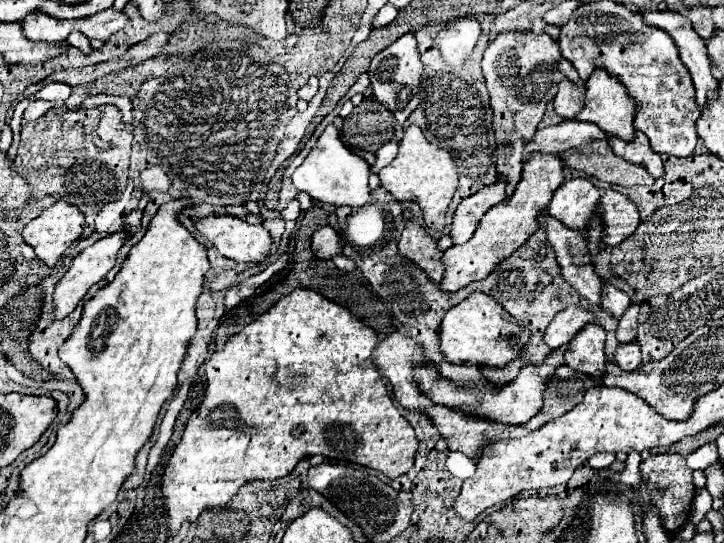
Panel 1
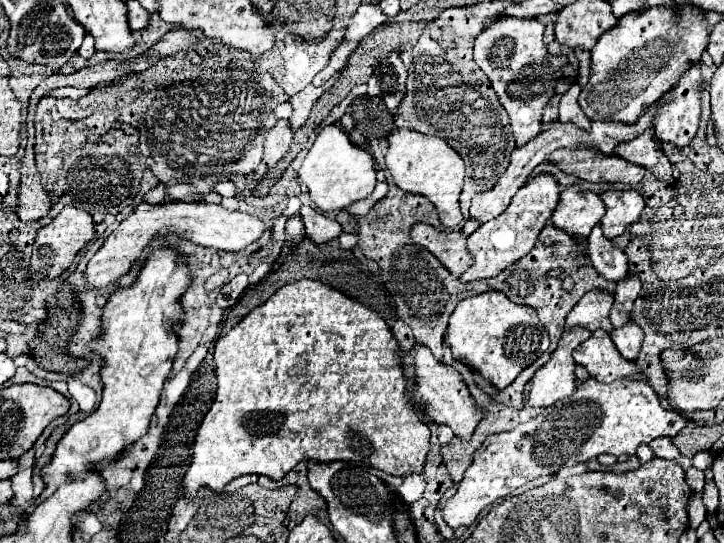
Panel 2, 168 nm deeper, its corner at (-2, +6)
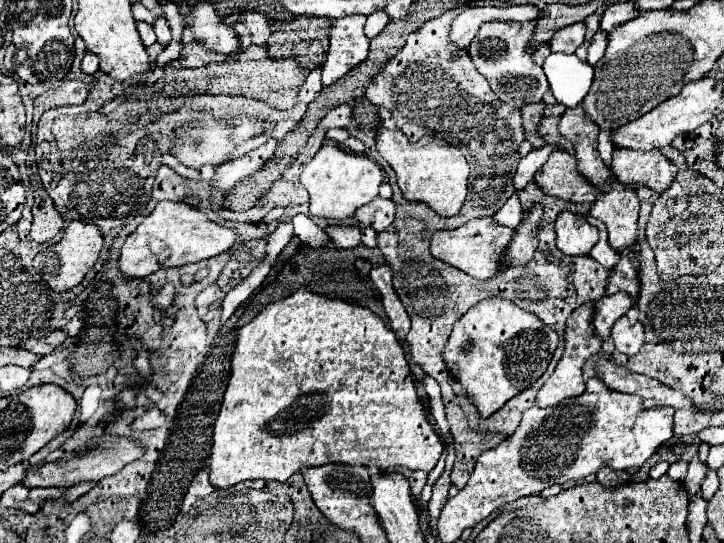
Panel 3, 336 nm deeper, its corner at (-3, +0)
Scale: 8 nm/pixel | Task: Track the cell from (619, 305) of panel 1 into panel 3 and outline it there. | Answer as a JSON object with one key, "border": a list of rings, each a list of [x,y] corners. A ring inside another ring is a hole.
{"border":[[[587,215],[587,219],[593,223],[593,225],[597,225],[599,227],[599,241],[597,241],[597,251],[591,251],[591,257],[595,259],[595,261],[599,261],[605,269],[613,269],[617,263],[619,263],[619,259],[623,257],[623,253],[621,251],[609,251],[609,243],[607,243],[607,231],[605,231],[605,227],[603,227],[603,223],[601,221],[597,221],[597,219],[593,219],[593,217],[589,217]]]}

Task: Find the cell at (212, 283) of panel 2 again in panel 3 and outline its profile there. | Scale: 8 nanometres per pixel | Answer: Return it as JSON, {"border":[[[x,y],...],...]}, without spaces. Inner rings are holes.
{"border":[[[213,283],[213,285],[209,285],[209,287],[205,287],[201,293],[199,293],[199,297],[197,297],[197,307],[211,307],[211,305],[215,305],[219,299],[221,299],[221,289]]]}

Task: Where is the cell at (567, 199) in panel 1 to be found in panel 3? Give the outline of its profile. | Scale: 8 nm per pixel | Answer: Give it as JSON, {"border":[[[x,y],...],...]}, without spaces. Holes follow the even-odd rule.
{"border":[[[569,209],[561,211],[555,221],[557,249],[565,255],[589,255],[591,247],[599,239],[599,229],[593,227],[583,213]]]}

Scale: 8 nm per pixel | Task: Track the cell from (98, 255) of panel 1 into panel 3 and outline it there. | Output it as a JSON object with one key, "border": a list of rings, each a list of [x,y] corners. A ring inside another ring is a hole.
{"border":[[[161,201],[153,213],[149,213],[143,223],[127,235],[123,249],[119,251],[117,267],[125,279],[143,279],[161,267],[177,267],[227,253],[237,239],[239,233],[233,227],[211,221],[203,211],[185,203]]]}

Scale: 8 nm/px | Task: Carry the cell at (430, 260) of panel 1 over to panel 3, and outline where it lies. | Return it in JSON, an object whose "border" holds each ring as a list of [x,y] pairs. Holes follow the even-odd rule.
{"border":[[[483,217],[483,219],[473,219],[453,231],[435,231],[429,249],[431,249],[431,255],[437,257],[439,261],[449,263],[475,279],[489,279],[497,275],[499,257],[507,247],[507,243],[511,241],[511,235],[513,235],[513,229],[501,227],[489,217]]]}

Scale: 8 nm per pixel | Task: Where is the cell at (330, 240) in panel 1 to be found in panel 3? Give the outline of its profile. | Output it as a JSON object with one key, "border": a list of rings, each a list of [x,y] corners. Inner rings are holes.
{"border":[[[295,215],[291,221],[295,227],[295,235],[309,247],[323,247],[331,241],[331,237],[309,215]]]}

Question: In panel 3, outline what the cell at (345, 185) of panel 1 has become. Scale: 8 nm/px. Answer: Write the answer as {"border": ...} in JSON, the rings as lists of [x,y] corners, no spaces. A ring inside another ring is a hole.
{"border":[[[323,145],[301,173],[301,183],[309,191],[313,217],[349,219],[359,207],[377,197],[379,185],[383,183],[383,171],[375,161],[363,155],[345,153],[339,145]]]}

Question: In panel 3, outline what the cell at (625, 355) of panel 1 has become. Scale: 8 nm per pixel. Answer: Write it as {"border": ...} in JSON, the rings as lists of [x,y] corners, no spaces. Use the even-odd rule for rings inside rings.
{"border":[[[627,315],[619,317],[613,325],[611,339],[615,343],[615,349],[625,355],[637,355],[637,351],[643,345],[643,325],[639,321],[629,321]]]}

